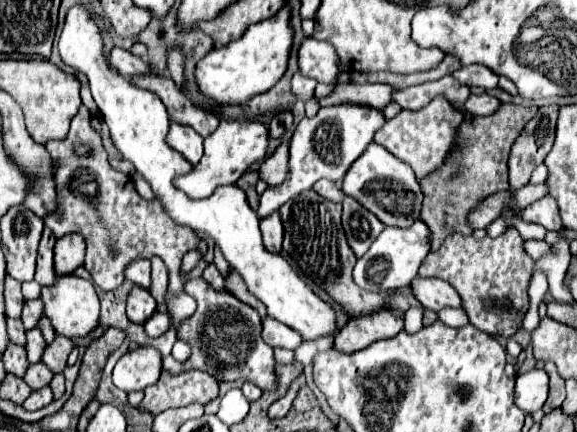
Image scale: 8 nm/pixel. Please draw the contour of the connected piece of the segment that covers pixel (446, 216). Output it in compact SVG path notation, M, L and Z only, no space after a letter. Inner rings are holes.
M501 104L501 108L495 114L465 120L461 124L459 140L453 152L449 154L449 160L445 160L439 170L431 172L419 182L425 196L421 218L425 218L433 234L431 250L437 250L449 234L471 236L473 228L467 222L467 214L471 206L475 206L481 198L489 194L509 190L509 182L507 182L509 146L513 144L513 138L517 138L521 126L525 126L525 122L529 122L529 118L533 118L535 112L537 112L535 106Z

